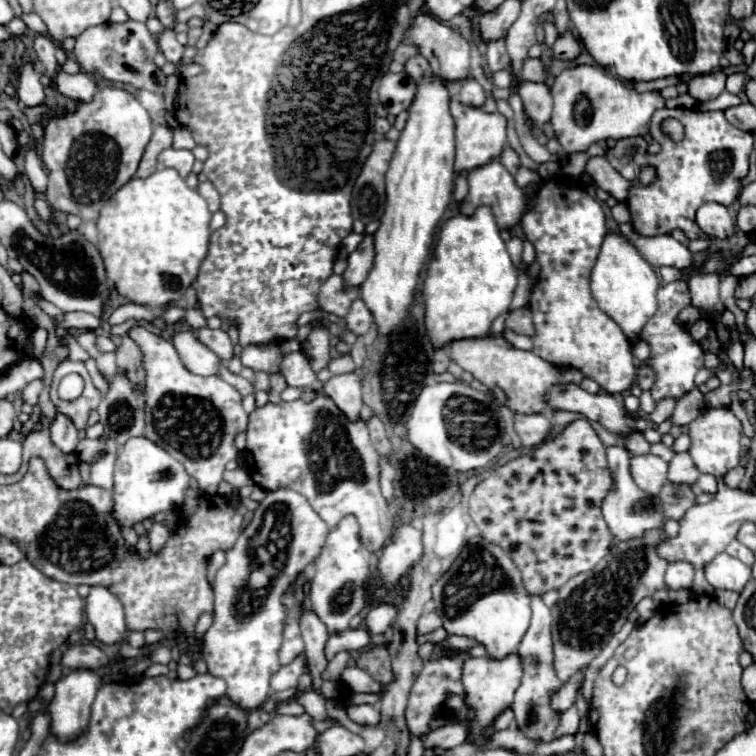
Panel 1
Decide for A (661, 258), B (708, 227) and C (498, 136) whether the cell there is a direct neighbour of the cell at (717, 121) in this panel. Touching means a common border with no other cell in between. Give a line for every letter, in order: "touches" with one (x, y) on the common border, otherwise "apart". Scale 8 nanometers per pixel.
A: touches (647, 235)
B: touches (697, 210)
C: apart

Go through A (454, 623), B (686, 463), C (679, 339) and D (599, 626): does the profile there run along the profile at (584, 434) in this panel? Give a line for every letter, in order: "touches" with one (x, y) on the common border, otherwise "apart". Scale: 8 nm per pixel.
A: touches (513, 563)
B: apart
C: apart
D: touches (586, 571)

